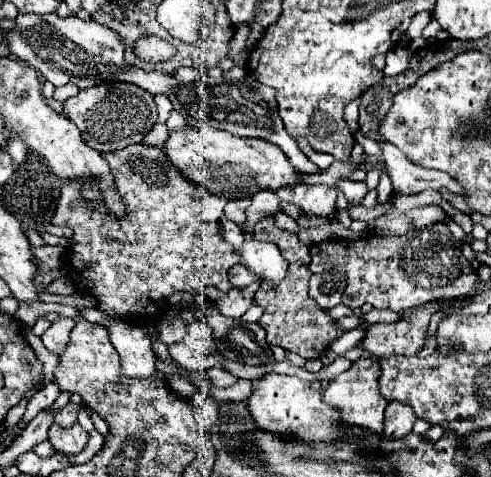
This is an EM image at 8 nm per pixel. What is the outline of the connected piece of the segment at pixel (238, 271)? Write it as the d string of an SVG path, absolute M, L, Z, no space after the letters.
M240 263L230 269L230 283L232 283L232 287L246 287L252 281L254 281L254 275L250 275L250 271L246 271L246 267L242 267Z

